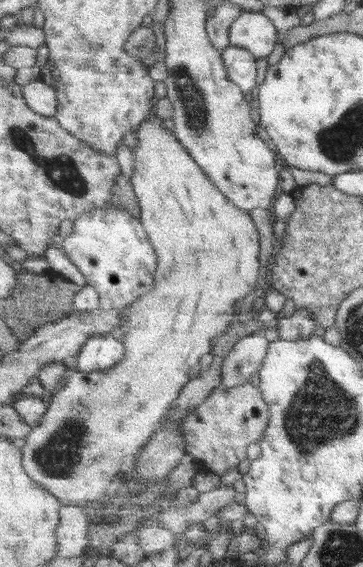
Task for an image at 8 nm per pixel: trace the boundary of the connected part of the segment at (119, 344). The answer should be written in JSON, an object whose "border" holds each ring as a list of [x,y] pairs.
{"border":[[[111,333],[92,337],[83,348],[78,369],[85,372],[105,372],[116,367],[126,356],[126,345]]]}

